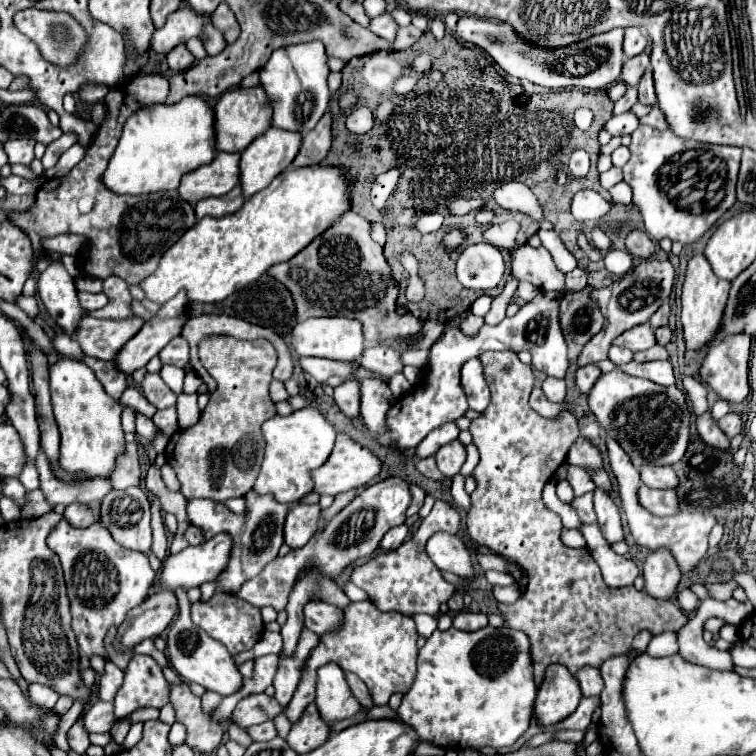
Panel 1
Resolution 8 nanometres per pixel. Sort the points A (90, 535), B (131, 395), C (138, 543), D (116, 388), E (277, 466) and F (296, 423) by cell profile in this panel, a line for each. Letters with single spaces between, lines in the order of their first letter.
A
B
C
D
E F

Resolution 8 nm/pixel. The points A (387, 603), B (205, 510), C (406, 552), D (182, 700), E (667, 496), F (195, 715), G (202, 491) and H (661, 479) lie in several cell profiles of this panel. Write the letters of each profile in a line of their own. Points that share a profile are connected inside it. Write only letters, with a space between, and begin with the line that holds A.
A C
B
D F
E
G
H

